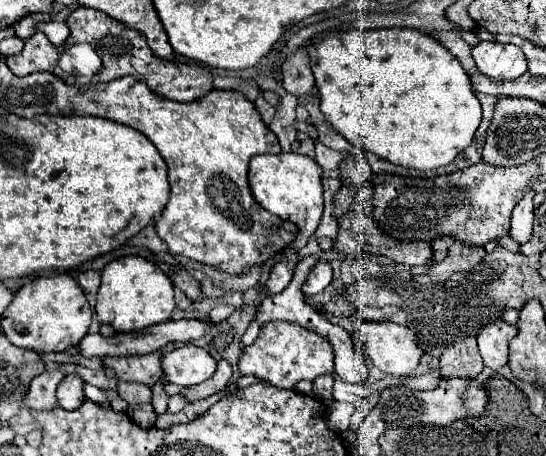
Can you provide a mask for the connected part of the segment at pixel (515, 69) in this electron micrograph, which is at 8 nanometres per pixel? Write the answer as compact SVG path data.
M478 42L472 48L472 58L478 70L496 80L512 80L526 72L526 56L514 44Z

